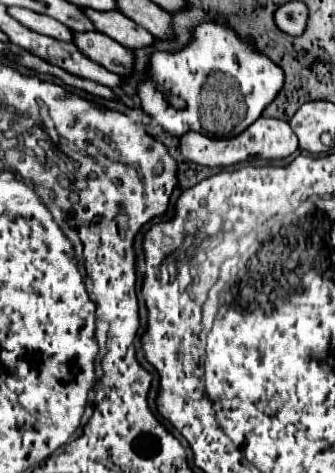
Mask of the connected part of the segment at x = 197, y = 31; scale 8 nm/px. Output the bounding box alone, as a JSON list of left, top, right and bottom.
[136,20,284,138]

